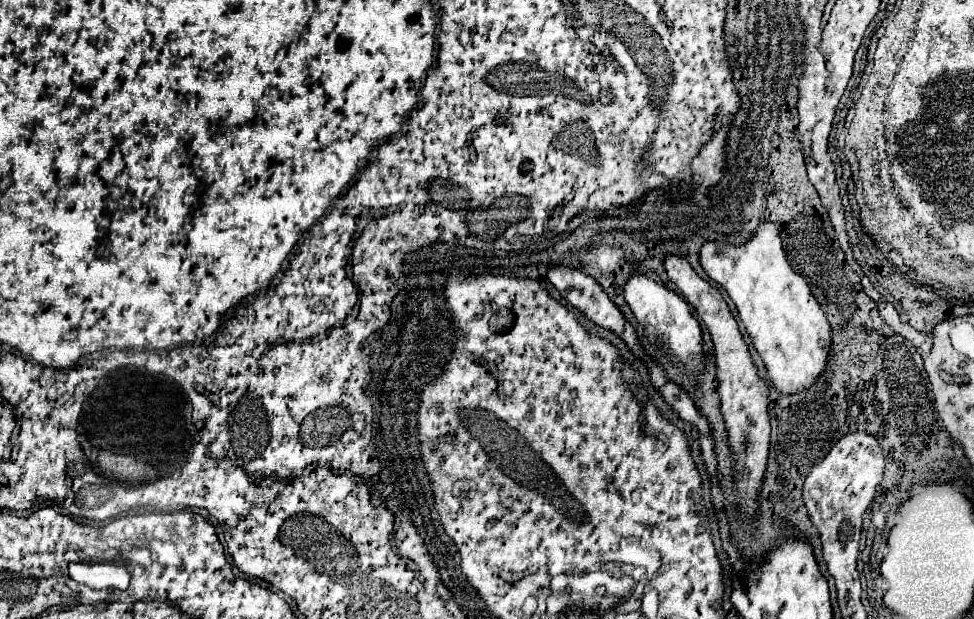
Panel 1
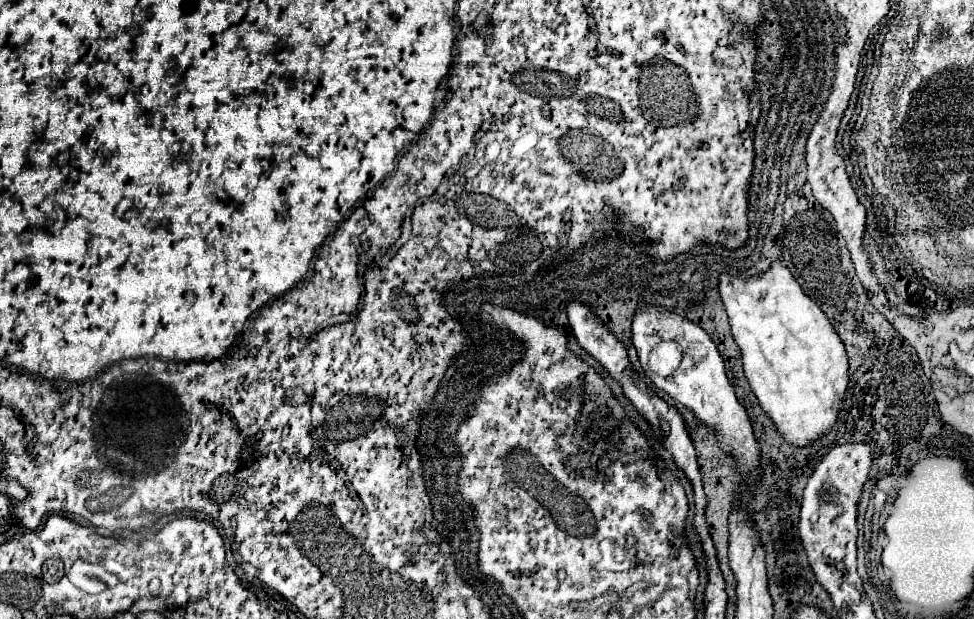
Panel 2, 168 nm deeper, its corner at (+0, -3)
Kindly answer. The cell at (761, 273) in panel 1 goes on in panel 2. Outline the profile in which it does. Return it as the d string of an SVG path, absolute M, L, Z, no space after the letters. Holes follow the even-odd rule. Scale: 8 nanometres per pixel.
M778 261L754 279L720 275L718 291L742 353L744 375L764 413L788 445L802 449L820 441L834 427L848 389L846 349L828 317Z

